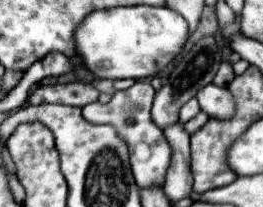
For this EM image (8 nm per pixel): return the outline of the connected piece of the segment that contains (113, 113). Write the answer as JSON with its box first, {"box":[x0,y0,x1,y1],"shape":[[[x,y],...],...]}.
{"box":[83,81,171,187],"shape":[[[135,81],[133,87],[125,91],[117,91],[109,103],[89,103],[83,107],[83,117],[91,123],[107,123],[117,129],[117,135],[129,145],[129,161],[133,169],[133,177],[139,187],[153,187],[163,185],[165,171],[169,167],[171,147],[163,137],[163,131],[153,125],[151,119],[151,105],[153,105],[155,89],[149,81]]]}

